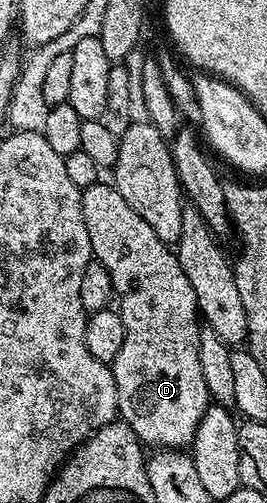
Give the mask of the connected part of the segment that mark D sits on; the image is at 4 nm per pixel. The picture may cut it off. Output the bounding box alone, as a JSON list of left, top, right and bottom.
[82,181,209,448]

